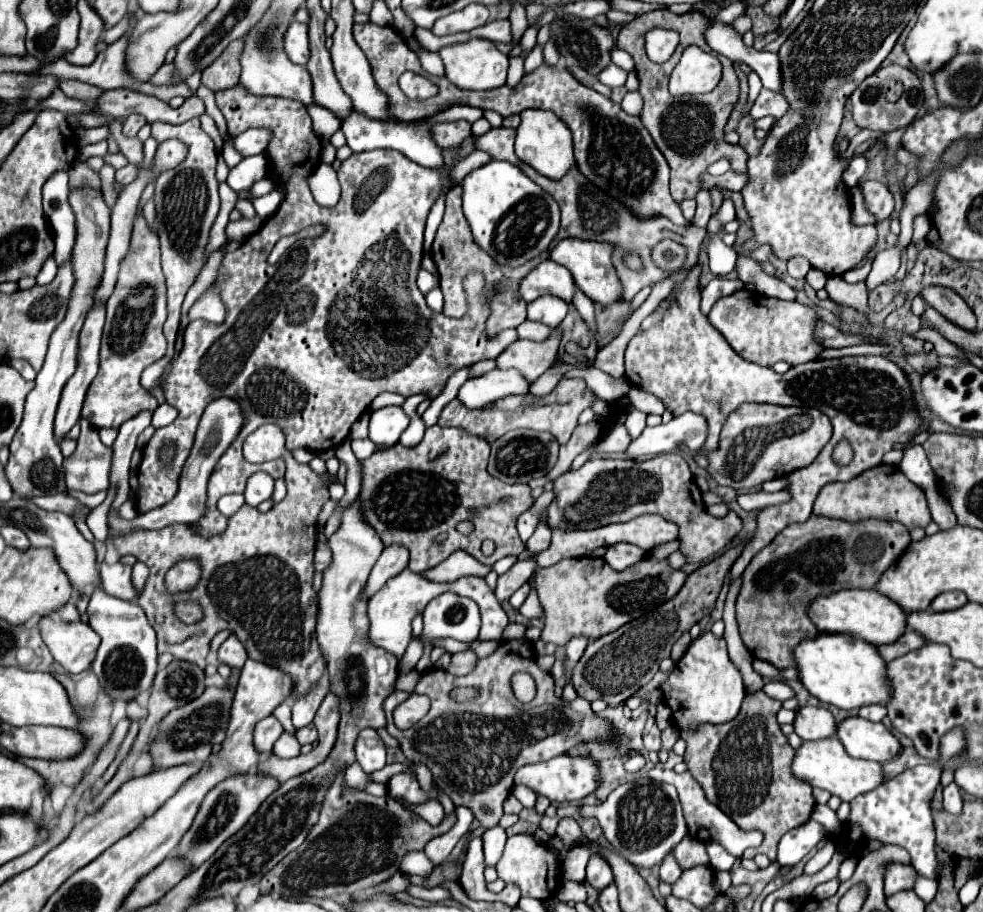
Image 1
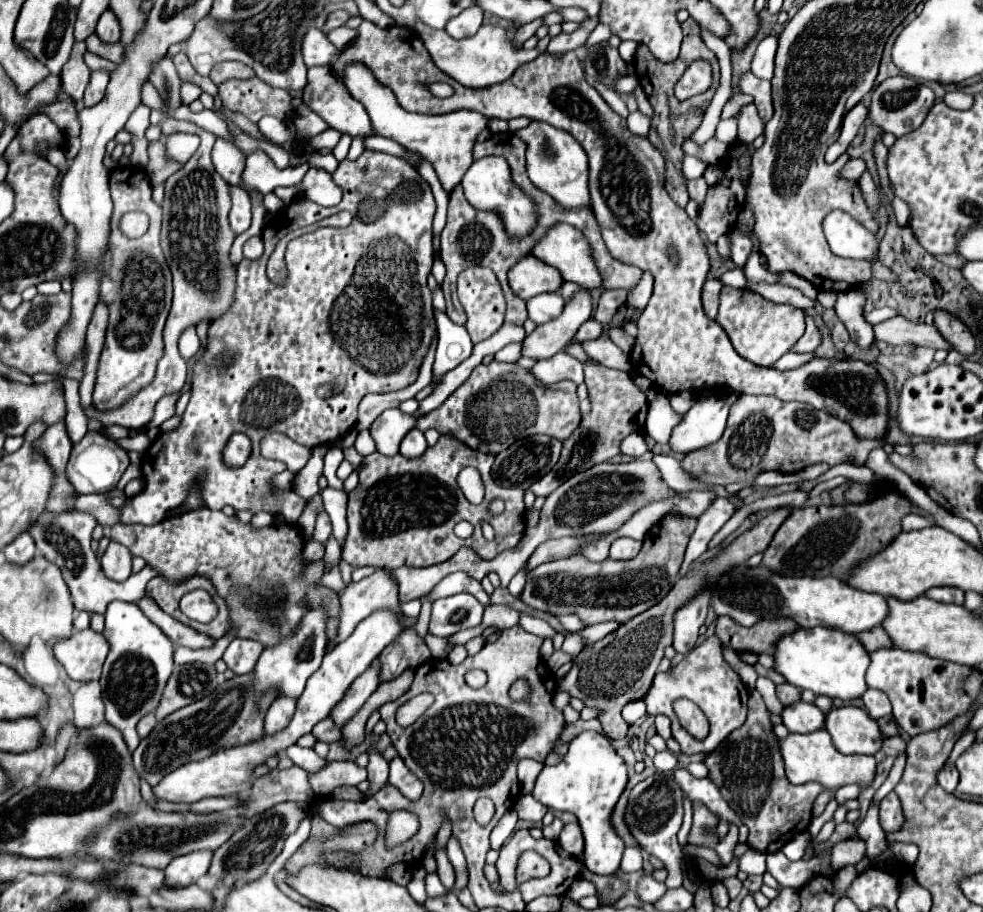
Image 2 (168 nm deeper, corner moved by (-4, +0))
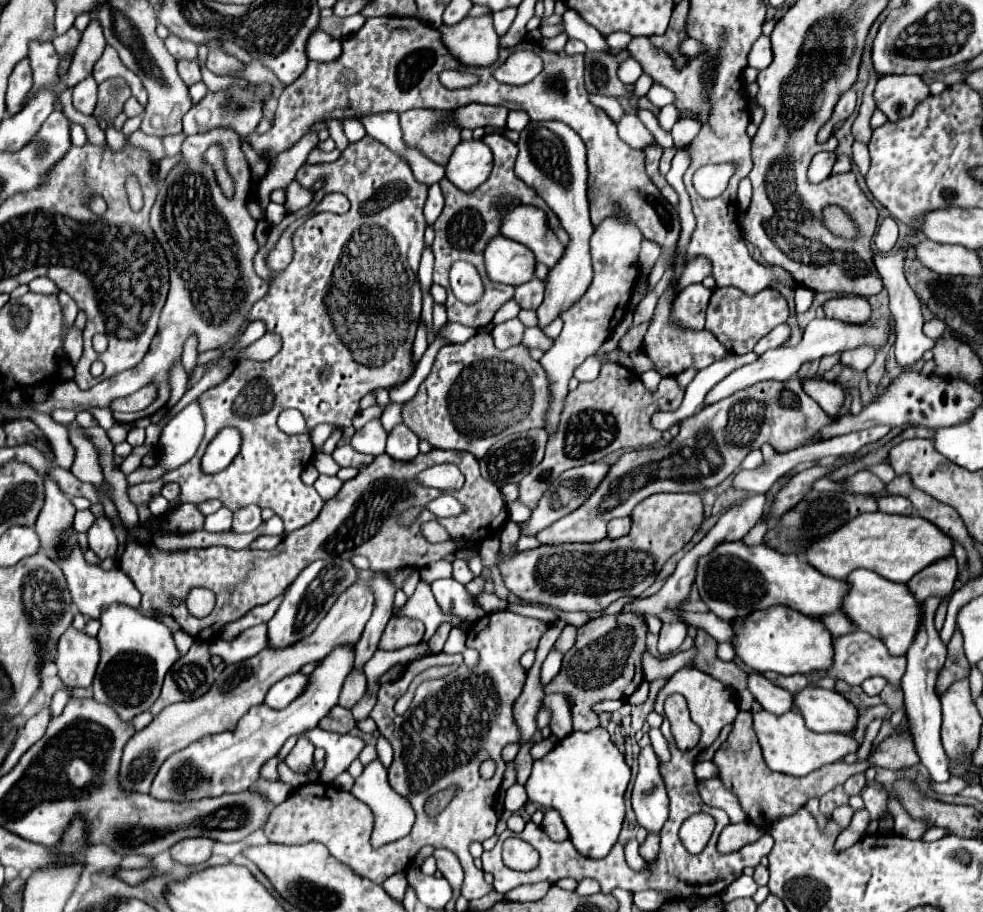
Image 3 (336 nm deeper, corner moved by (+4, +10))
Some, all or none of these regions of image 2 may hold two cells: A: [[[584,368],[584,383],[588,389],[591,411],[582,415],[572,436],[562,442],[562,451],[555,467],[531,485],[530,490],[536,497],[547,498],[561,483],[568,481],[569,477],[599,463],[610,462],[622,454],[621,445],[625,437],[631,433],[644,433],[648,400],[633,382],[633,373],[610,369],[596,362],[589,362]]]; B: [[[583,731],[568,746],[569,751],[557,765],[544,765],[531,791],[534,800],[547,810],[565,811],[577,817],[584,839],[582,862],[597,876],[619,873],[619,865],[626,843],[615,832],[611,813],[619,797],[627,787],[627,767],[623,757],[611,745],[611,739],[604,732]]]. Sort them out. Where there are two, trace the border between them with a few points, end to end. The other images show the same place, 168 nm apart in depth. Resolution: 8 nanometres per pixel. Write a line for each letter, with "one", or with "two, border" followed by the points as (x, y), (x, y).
A: one
B: one

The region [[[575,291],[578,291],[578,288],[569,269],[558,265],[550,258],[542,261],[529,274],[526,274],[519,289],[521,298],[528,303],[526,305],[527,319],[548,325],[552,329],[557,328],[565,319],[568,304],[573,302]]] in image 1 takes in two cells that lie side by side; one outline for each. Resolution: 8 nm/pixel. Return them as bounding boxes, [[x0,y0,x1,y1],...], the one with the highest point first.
[[520,259,577,304],[526,295,568,329]]

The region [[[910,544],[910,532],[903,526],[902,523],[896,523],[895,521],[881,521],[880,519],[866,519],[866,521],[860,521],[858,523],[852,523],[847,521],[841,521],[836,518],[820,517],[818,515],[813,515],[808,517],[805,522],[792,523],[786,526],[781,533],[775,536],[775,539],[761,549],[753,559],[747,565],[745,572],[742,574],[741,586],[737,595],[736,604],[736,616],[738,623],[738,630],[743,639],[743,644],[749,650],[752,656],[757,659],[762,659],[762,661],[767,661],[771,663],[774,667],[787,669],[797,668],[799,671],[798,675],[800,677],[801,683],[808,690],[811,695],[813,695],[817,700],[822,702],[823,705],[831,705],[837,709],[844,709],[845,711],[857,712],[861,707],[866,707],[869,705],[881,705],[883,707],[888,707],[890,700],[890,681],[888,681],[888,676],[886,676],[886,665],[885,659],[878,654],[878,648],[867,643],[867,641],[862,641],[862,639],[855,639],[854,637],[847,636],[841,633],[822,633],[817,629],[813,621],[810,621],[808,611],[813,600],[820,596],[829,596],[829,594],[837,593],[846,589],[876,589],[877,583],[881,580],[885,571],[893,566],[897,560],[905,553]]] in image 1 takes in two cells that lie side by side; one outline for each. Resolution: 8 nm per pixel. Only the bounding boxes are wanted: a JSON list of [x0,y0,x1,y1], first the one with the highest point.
[[736,514,910,668],[794,632,890,712]]

